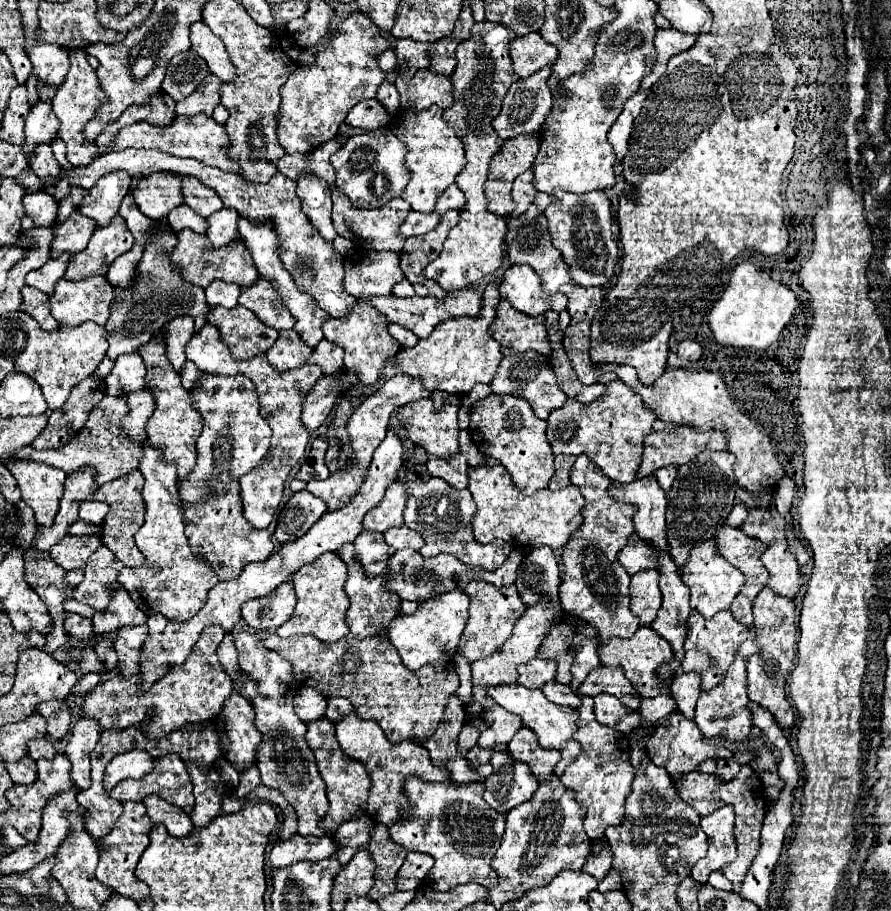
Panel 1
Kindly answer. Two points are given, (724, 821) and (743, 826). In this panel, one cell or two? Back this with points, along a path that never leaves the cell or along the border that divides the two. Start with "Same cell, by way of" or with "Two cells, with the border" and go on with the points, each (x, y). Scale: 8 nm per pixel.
Two cells, with the border (701, 818), (711, 815), (717, 808), (722, 808), (725, 804), (733, 807), (735, 815), (733, 834), (737, 845), (737, 857), (732, 863), (728, 863)

